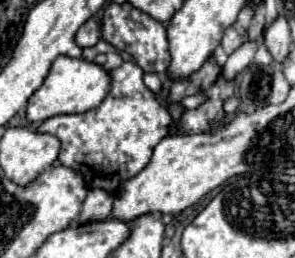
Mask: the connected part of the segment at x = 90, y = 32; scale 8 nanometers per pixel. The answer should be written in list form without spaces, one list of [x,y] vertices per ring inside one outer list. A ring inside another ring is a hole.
[[[90,18],[90,20],[86,20],[82,26],[80,26],[80,30],[76,32],[76,42],[78,42],[78,46],[82,46],[82,48],[86,48],[86,46],[94,46],[98,40],[100,40],[100,22],[96,20],[96,18]]]

